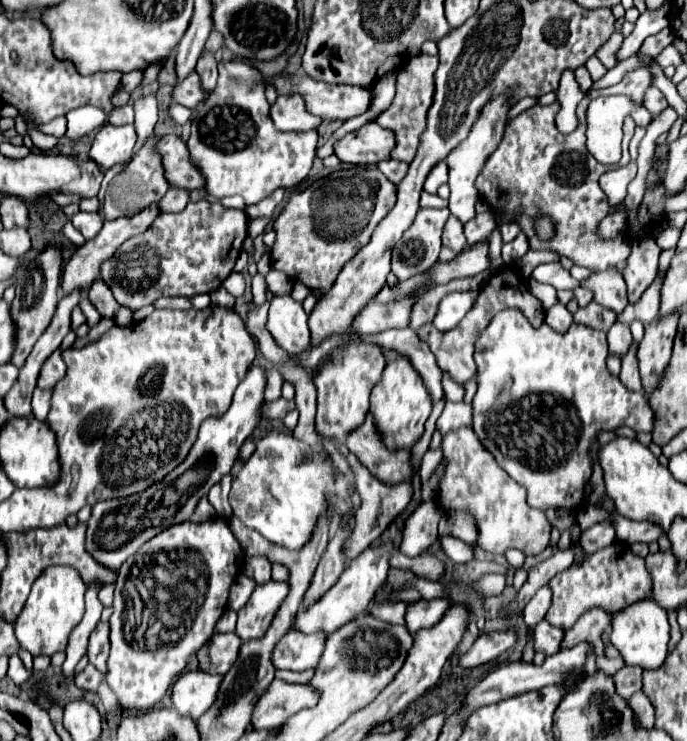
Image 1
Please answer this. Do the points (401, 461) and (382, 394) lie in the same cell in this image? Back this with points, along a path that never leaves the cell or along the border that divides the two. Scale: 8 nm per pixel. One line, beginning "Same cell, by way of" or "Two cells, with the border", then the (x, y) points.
Two cells, with the border (370, 412), (372, 412), (374, 422), (376, 423), (378, 430), (381, 431), (386, 446), (389, 447), (390, 450), (411, 450)

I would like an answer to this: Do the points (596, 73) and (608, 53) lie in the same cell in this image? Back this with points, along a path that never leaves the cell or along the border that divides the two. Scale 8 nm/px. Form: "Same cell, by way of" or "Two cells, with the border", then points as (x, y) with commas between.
Two cells, with the border (597, 55), (601, 63), (603, 63), (603, 65), (605, 65), (605, 67), (608, 70)

